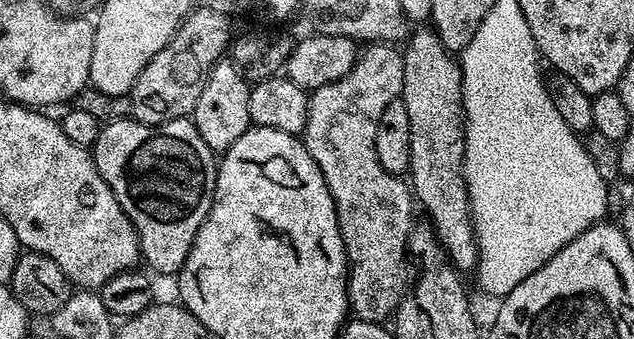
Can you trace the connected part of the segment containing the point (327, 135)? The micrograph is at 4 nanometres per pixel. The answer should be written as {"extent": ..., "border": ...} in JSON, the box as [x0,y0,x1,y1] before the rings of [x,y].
{"extent":[303,44,415,322],"border":[[[369,44],[358,53],[357,62],[339,80],[323,84],[323,88],[309,94],[309,115],[303,131],[303,141],[311,160],[323,172],[327,188],[335,200],[339,232],[349,261],[349,309],[360,321],[380,322],[392,315],[407,289],[407,240],[415,225],[415,195],[404,177],[387,172],[379,164],[375,152],[375,128],[387,104],[398,101],[403,88],[402,51],[389,44]]]}

